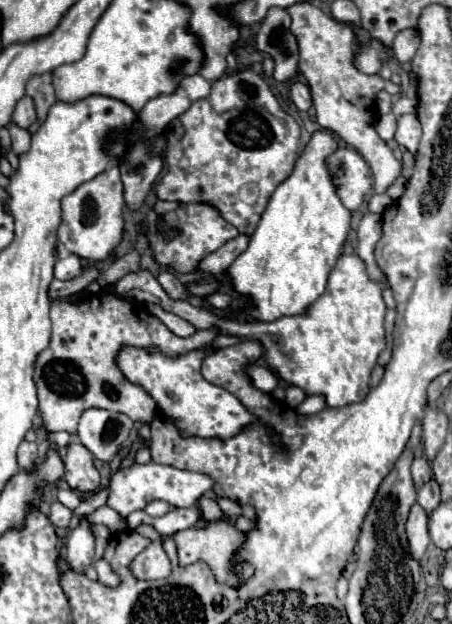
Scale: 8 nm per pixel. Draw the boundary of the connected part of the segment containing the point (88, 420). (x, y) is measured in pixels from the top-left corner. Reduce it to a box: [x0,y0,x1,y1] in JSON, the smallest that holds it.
[79,408,133,462]

